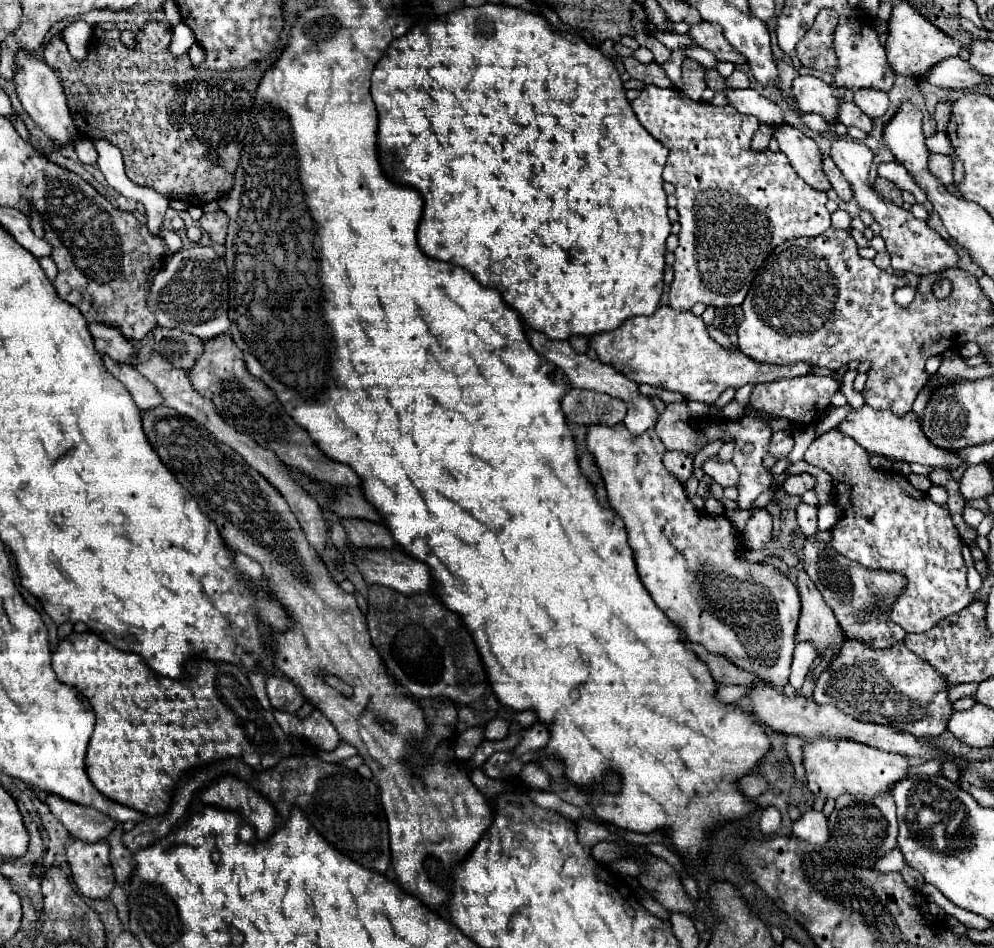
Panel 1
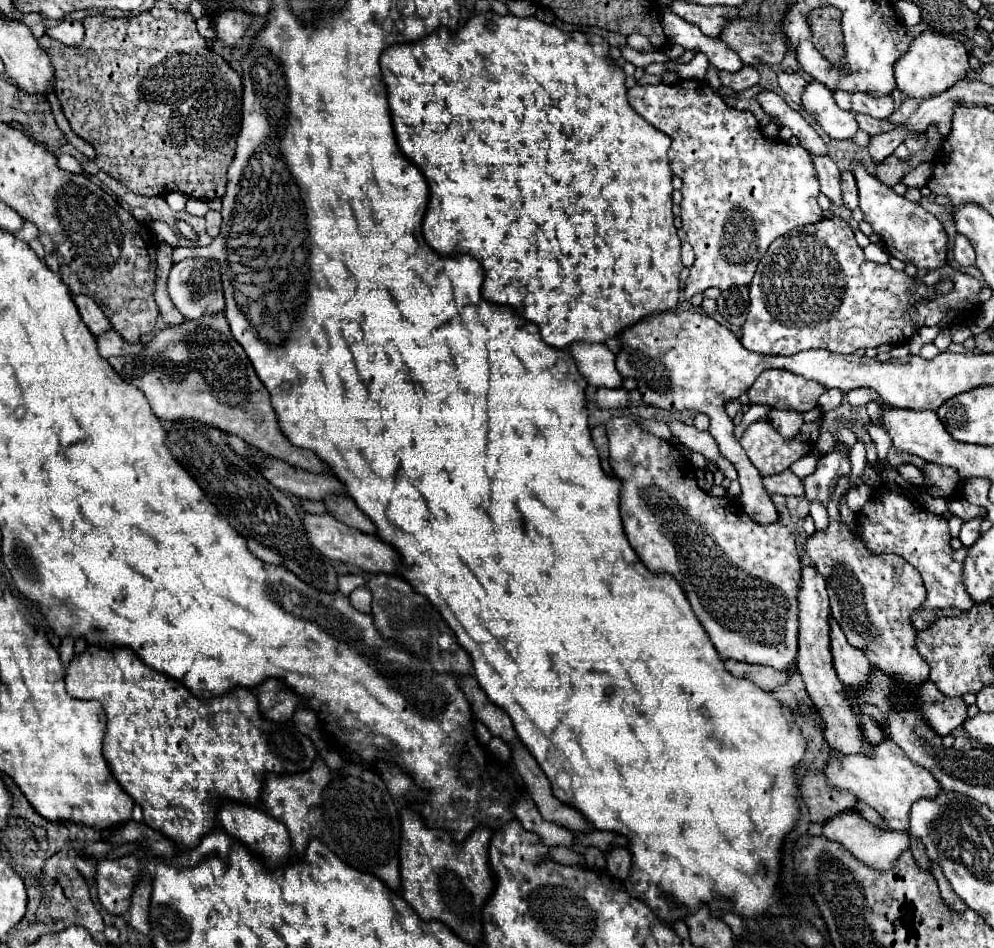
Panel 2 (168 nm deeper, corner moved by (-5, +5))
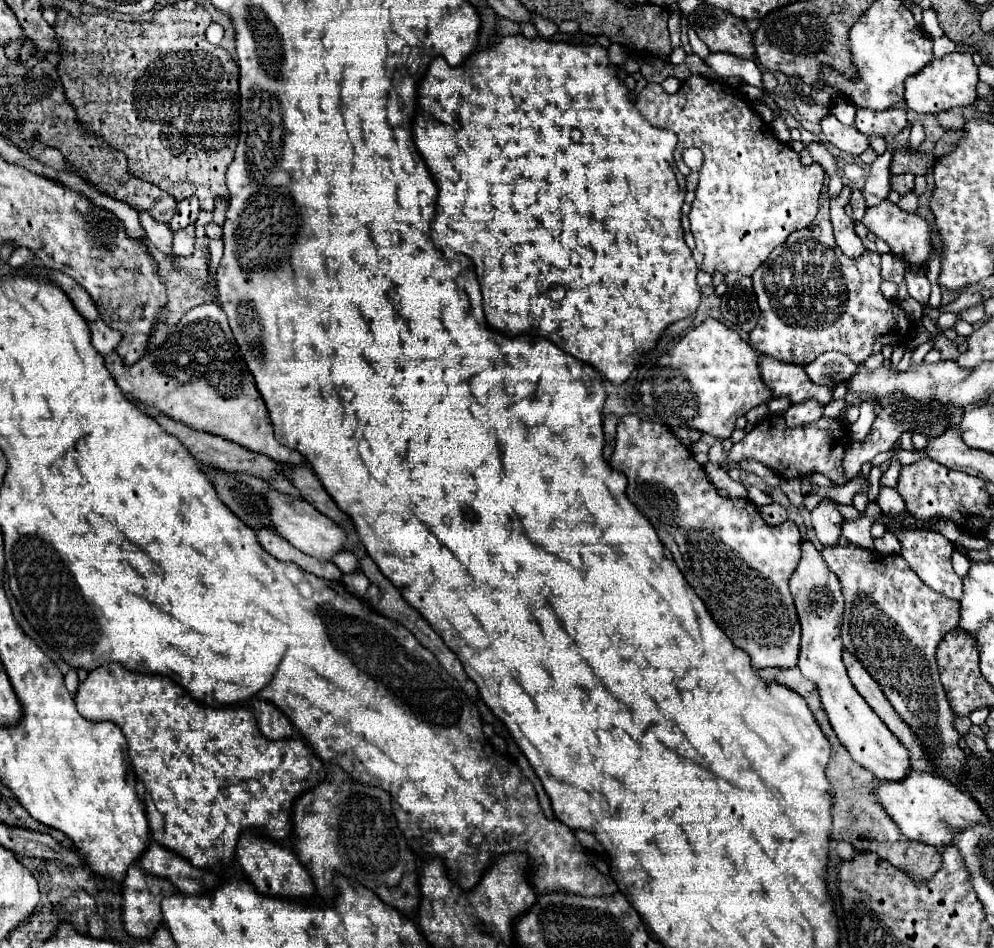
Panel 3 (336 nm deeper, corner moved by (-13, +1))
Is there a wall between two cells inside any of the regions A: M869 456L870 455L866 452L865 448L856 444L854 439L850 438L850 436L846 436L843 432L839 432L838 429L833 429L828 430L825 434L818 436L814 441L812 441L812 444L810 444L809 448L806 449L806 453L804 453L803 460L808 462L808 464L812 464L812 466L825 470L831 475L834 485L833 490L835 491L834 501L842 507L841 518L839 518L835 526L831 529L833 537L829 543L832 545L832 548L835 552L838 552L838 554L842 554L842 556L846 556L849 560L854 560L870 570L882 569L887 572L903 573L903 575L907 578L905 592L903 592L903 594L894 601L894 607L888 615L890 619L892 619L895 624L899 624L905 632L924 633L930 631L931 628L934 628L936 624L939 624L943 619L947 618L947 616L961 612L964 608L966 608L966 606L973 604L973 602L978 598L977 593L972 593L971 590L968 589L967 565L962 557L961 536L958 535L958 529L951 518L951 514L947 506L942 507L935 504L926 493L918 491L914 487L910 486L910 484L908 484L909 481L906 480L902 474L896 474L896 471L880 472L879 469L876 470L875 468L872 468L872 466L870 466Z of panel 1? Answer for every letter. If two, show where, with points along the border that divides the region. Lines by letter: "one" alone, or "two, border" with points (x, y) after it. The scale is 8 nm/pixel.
A: one

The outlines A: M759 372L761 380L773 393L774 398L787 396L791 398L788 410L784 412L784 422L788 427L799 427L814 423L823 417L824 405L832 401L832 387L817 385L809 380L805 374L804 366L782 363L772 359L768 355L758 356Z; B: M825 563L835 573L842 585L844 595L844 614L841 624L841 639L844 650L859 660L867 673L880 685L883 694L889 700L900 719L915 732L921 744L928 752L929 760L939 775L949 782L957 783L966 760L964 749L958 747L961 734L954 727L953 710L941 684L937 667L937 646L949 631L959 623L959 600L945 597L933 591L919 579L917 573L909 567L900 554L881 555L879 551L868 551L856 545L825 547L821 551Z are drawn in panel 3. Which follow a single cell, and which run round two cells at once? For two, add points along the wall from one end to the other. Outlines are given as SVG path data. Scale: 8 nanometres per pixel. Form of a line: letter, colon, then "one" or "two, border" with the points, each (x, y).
A: two, border (792, 404), (807, 398), (814, 398), (824, 404)
B: one

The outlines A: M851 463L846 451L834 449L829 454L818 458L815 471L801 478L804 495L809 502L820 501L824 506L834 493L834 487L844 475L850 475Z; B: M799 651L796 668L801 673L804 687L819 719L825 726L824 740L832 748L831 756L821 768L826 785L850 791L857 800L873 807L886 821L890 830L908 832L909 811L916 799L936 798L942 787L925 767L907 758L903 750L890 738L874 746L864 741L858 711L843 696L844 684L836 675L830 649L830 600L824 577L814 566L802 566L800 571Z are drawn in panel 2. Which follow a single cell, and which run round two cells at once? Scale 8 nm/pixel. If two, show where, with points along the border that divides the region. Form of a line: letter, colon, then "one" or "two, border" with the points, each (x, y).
A: one
B: two, border (874, 746), (869, 753), (860, 751), (847, 754), (839, 750), (832, 750)

